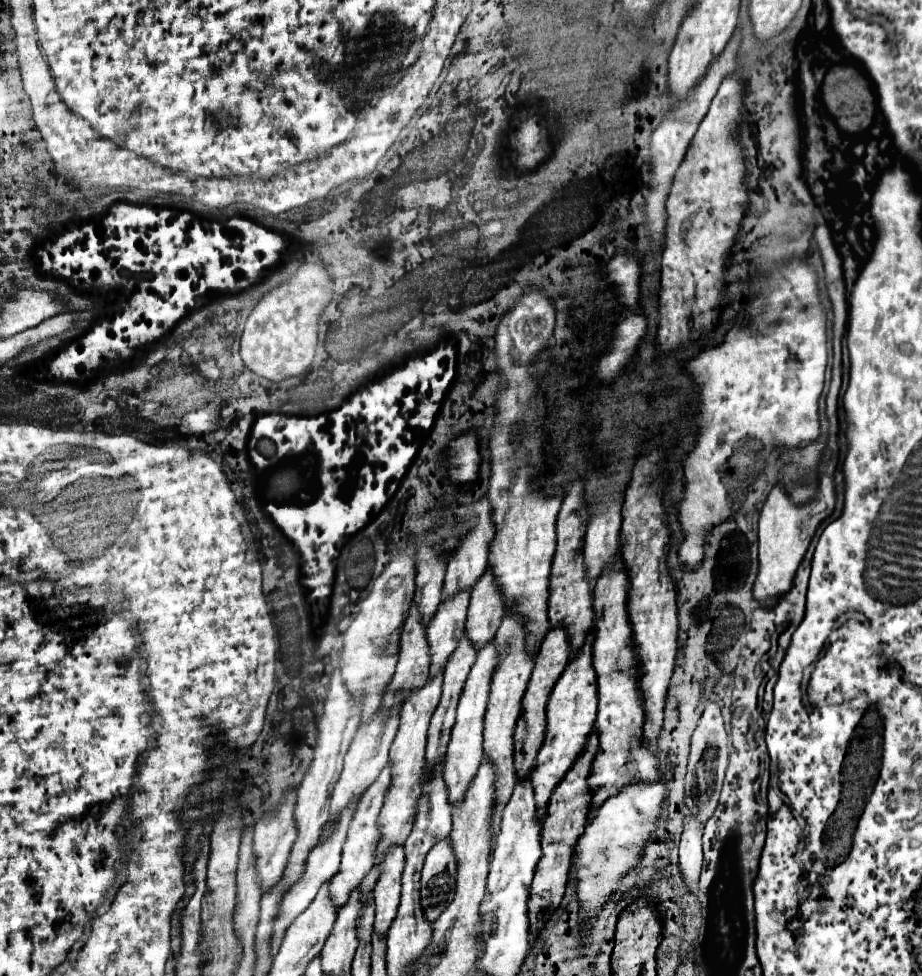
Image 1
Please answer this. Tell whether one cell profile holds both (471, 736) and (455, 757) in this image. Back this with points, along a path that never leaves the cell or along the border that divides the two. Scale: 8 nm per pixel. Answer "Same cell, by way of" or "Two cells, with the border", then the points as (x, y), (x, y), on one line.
Same cell, by way of (464, 746)

